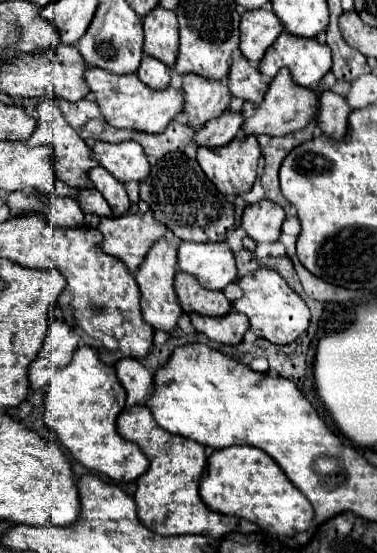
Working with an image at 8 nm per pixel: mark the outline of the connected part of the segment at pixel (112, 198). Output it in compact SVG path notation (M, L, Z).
M96 166L90 170L88 178L92 180L94 188L104 196L104 200L110 204L112 212L116 216L122 216L128 212L130 208L130 200L126 196L126 190L124 190L124 184L118 182L110 172L106 172L102 166Z

